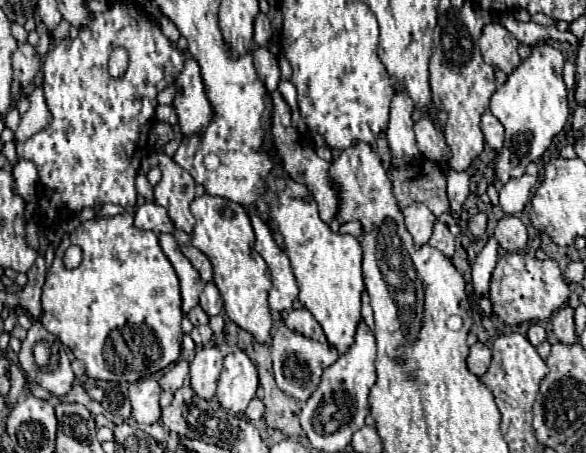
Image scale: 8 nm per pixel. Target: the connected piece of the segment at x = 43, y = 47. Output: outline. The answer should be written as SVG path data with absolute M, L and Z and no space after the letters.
M38 25L36 31L38 31L38 35L40 35L40 41L38 41L38 45L36 45L36 50L43 57L50 49L49 31L44 27L44 25Z

